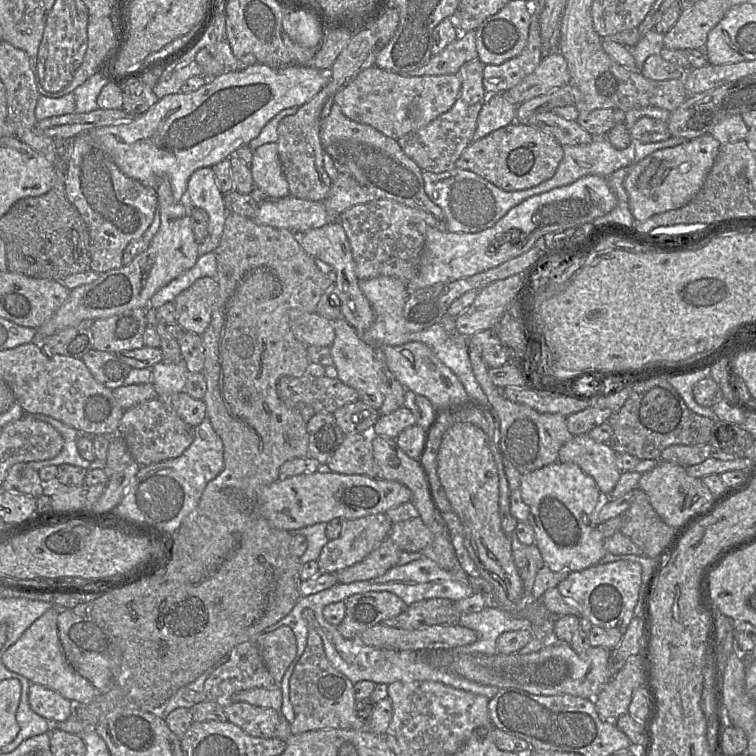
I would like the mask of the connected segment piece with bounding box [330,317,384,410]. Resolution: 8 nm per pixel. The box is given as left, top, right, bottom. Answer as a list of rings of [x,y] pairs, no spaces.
[[[343,317],[333,321],[335,338],[330,346],[330,353],[337,369],[337,377],[346,385],[354,388],[360,400],[379,410],[384,402],[381,389],[384,361],[379,346],[365,342],[356,329]]]

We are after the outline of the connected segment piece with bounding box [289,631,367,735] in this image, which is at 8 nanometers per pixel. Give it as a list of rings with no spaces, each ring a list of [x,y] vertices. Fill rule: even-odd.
[[[309,631],[306,648],[290,677],[289,698],[295,715],[290,723],[294,735],[322,729],[367,729],[355,710],[353,683],[331,666],[325,656],[322,640],[315,631]]]

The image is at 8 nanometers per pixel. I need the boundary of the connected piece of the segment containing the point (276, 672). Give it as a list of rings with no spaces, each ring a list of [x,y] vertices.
[[[282,626],[271,632],[263,632],[256,638],[256,644],[266,668],[279,685],[297,655],[293,631],[288,626]]]

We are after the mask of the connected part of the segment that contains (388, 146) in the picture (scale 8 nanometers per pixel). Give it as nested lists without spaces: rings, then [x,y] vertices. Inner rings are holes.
[[[336,103],[321,122],[320,139],[324,151],[333,158],[339,173],[353,176],[377,199],[392,200],[431,213],[443,226],[442,209],[425,192],[423,170],[403,152],[397,140],[383,135],[367,124],[350,120]]]

